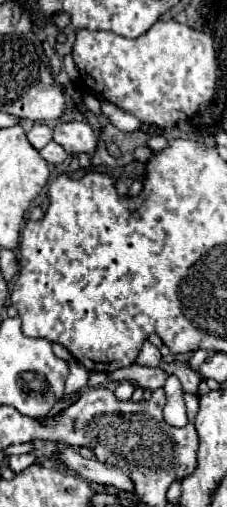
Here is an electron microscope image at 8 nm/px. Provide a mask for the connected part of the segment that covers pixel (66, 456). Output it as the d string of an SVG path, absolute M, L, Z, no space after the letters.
M71 447L61 453L61 459L69 465L71 471L79 473L87 481L103 483L103 485L113 485L113 487L123 489L123 491L133 491L135 489L131 477L125 475L121 469L117 469L113 465L107 465L107 463L101 463L97 459L85 459L85 457L81 457Z

